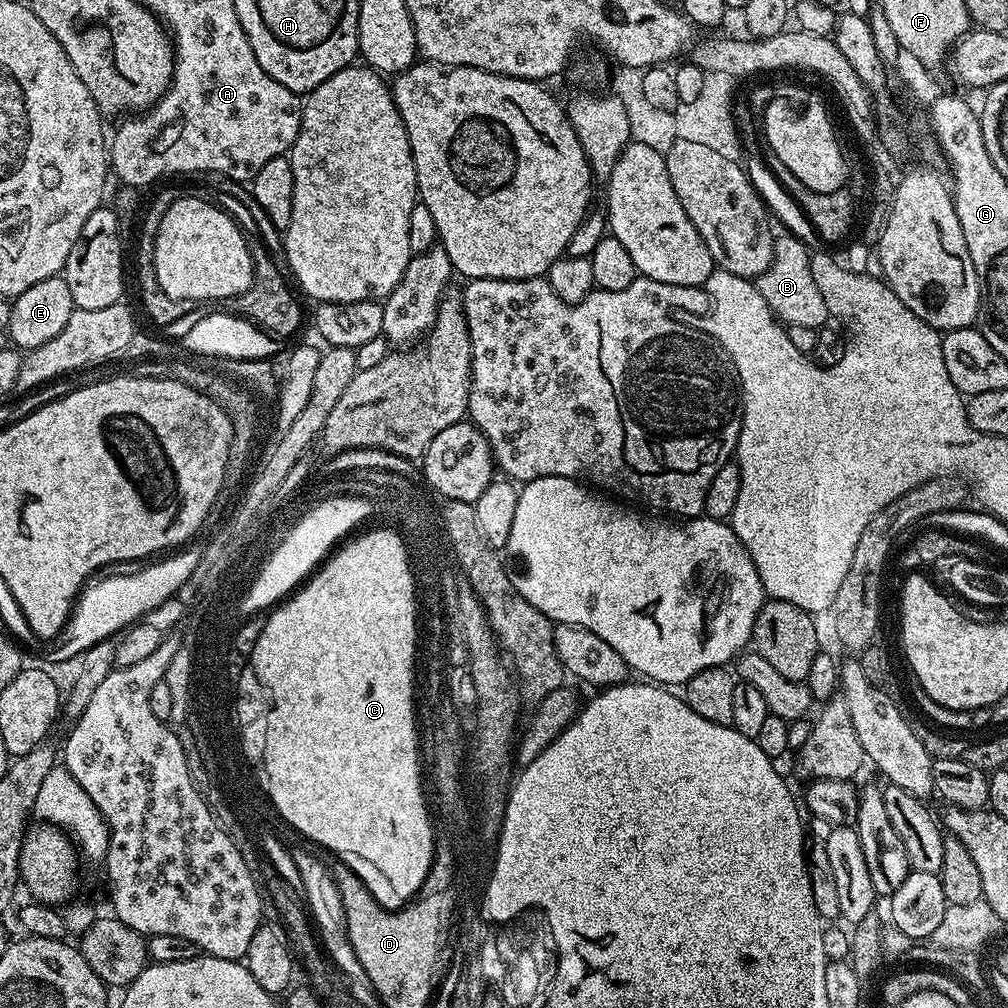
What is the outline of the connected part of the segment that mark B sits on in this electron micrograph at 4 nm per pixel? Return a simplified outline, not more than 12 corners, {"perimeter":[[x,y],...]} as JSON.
{"perimeter":[[786,232],[773,241],[757,288],[781,323],[827,325],[810,250]]}

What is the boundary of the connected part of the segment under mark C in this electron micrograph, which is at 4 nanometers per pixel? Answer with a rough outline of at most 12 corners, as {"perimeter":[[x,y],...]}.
{"perimeter":[[395,538],[267,613],[266,790],[383,908],[433,819]]}

